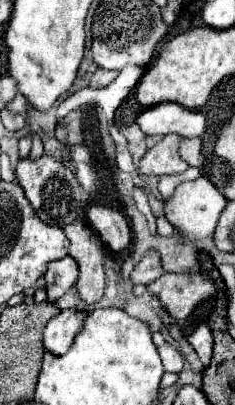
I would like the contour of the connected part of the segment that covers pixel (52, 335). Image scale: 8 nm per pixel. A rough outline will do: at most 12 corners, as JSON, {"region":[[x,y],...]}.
{"region":[[61,310],[43,332],[43,346],[63,356],[85,314]]}

